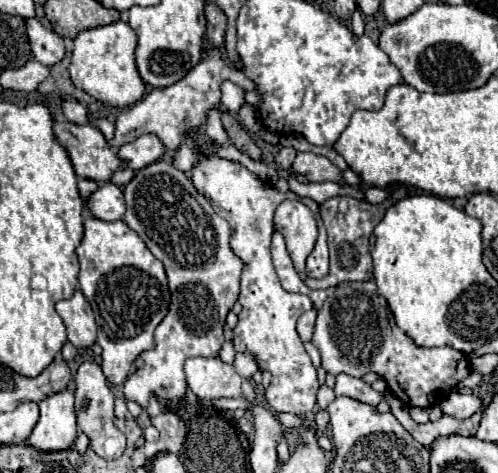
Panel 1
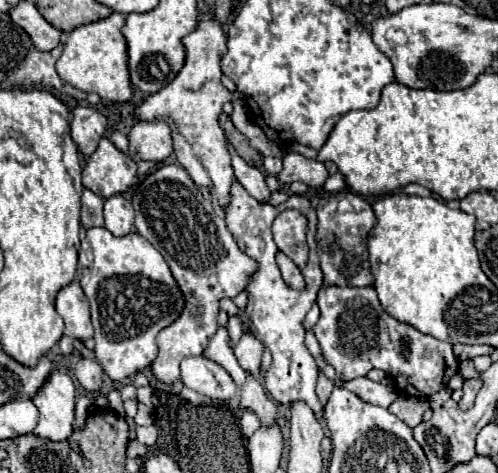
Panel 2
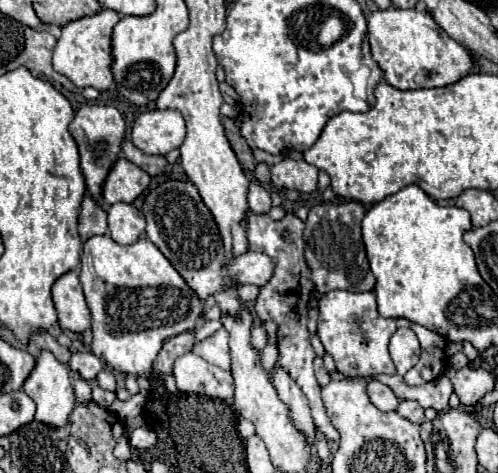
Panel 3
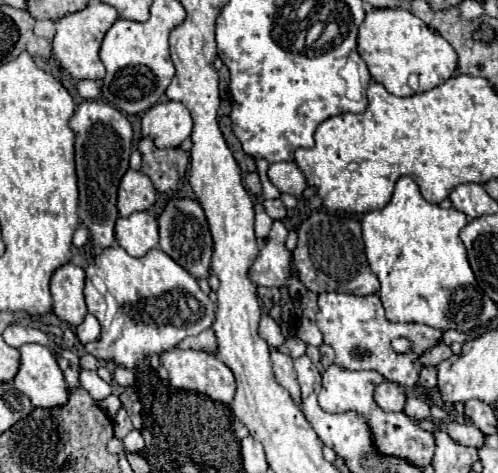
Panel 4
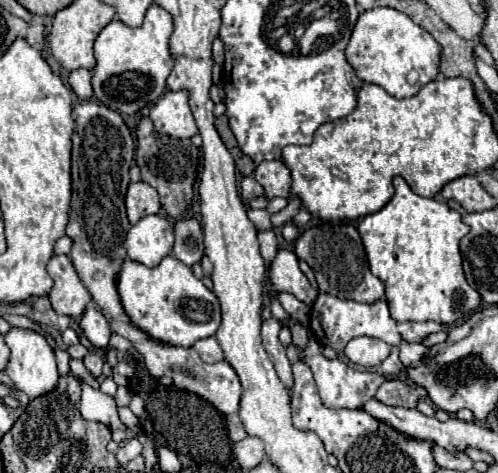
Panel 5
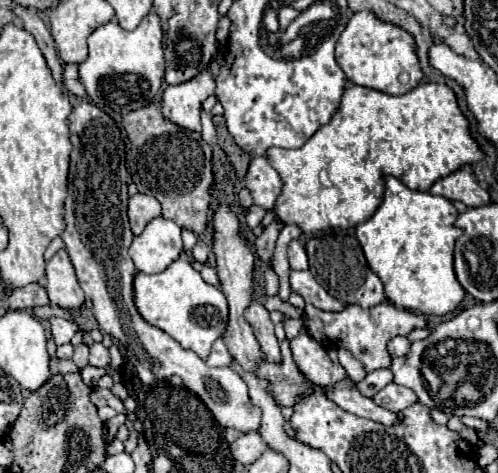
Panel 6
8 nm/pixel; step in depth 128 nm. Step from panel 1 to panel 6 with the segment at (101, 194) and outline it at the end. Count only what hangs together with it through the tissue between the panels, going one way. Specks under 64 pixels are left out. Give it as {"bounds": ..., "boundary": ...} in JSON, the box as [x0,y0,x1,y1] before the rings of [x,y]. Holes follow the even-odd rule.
{"bounds":[130,218,184,272],"boundary":[[[154,218],[130,246],[130,258],[138,272],[164,272],[176,258],[184,254],[180,226],[166,218]]]}

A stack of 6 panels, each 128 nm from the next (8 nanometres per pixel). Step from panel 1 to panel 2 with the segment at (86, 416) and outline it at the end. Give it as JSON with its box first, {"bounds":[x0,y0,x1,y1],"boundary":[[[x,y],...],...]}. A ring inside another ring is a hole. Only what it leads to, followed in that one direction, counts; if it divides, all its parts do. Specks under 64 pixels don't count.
{"bounds":[74,358,102,392],"boundary":[[[80,358],[78,364],[74,366],[74,376],[78,378],[80,386],[86,392],[98,392],[102,386],[102,366],[96,360],[88,360],[88,358]]]}

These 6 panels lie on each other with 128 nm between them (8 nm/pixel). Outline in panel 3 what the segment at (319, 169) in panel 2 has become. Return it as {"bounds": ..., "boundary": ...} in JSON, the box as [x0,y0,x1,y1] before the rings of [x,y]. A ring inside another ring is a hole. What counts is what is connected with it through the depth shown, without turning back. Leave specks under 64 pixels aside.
{"bounds":[272,158,318,194],"boundary":[[[284,158],[272,166],[272,184],[278,190],[286,188],[310,194],[316,190],[316,182],[318,182],[318,170],[312,164],[306,164],[304,160]]]}

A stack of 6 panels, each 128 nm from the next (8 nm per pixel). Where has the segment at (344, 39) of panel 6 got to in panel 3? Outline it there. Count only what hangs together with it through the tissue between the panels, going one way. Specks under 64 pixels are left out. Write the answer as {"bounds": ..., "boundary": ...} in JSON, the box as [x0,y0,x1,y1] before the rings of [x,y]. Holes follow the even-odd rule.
{"bounds":[368,8,474,90],"boundary":[[[402,8],[376,10],[368,18],[368,42],[372,60],[384,74],[384,82],[398,90],[448,86],[466,76],[474,66],[470,50],[452,40],[428,12]]]}

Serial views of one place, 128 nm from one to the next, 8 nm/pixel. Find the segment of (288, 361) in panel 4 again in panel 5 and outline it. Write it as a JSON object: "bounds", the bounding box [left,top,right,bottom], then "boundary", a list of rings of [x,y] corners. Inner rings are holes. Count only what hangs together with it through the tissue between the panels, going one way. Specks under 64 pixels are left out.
{"bounds":[262,318,292,388],"boundary":[[[274,318],[262,320],[262,342],[264,342],[264,348],[270,354],[274,366],[276,366],[276,372],[278,372],[280,380],[288,388],[292,388],[292,368],[290,368],[290,362],[286,358],[286,350],[284,350],[284,346],[278,340],[280,328],[282,328],[280,322],[274,320]]]}

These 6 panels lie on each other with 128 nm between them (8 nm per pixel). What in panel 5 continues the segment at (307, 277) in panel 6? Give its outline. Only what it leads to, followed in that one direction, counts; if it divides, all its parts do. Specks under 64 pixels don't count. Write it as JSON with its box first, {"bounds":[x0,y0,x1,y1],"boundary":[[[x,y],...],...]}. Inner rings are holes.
{"bounds":[268,248,318,304],"boundary":[[[288,248],[278,250],[278,256],[272,262],[268,276],[278,292],[288,292],[288,294],[294,294],[298,300],[302,300],[304,304],[314,304],[318,290],[298,268],[298,258],[292,250]]]}

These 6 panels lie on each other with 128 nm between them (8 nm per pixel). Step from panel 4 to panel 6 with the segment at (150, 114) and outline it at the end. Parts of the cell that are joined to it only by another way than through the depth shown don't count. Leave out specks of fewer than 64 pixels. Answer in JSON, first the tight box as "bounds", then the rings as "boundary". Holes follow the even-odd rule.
{"bounds":[162,66,216,132],"boundary":[[[210,66],[184,84],[168,86],[162,96],[164,116],[186,130],[200,132],[202,102],[214,94],[214,88],[216,84],[214,84]]]}

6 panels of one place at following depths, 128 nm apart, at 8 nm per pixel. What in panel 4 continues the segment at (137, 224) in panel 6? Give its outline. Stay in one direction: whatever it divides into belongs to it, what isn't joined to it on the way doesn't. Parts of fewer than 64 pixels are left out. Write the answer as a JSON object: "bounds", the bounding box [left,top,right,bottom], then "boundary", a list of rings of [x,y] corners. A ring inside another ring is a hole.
{"bounds":[118,170,156,216],"boundary":[[[128,170],[118,188],[120,216],[130,216],[138,210],[150,210],[156,204],[156,190],[146,174]]]}

